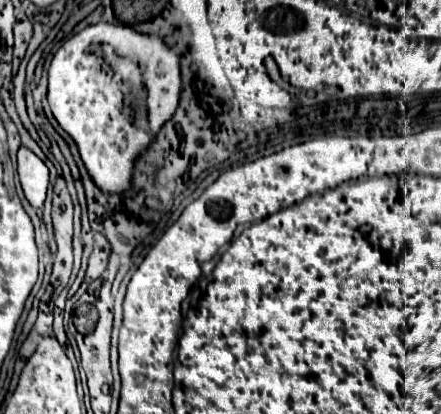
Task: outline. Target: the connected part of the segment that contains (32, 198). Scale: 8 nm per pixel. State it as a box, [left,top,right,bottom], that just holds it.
[17,145,49,209]

